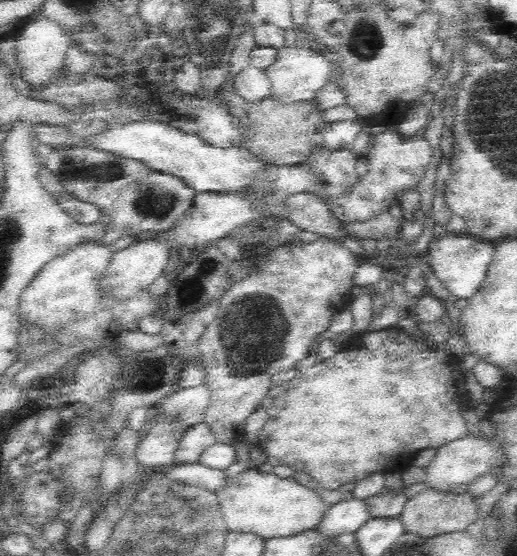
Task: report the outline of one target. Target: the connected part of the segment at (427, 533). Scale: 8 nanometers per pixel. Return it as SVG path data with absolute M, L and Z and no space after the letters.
M430 487L424 489L422 493L410 497L400 515L400 521L402 521L406 533L416 533L418 537L426 537L426 539L432 539L442 533L466 531L466 527L470 523L474 523L476 519L478 519L476 497L468 495L468 491L462 495L456 495L456 493L440 493Z

